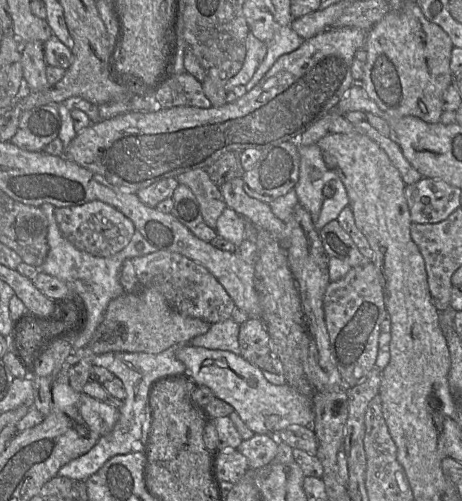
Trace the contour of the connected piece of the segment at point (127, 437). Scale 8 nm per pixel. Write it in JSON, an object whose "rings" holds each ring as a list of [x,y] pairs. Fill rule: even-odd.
{"rings":[[[173,345],[161,353],[145,352],[108,352],[94,357],[92,364],[101,366],[112,372],[124,385],[126,398],[119,409],[119,419],[108,434],[101,436],[98,442],[87,453],[70,461],[58,471],[58,476],[74,480],[86,481],[97,472],[110,458],[125,455],[135,449],[140,449],[142,425],[146,419],[146,407],[149,404],[149,393],[158,380],[185,373],[185,365],[177,359],[176,351],[184,345]]]}

